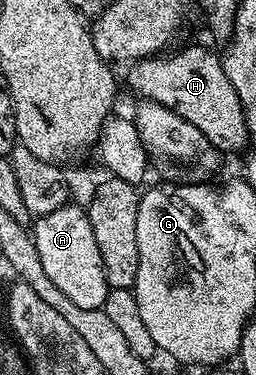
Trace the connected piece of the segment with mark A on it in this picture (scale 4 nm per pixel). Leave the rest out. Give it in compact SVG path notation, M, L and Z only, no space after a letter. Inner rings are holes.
M67 203L64 207L52 211L52 215L37 218L33 222L34 227L32 225L32 236L36 251L40 251L40 263L44 263L44 272L47 273L48 279L52 279L52 283L56 283L56 287L60 287L60 291L64 291L64 295L72 299L72 303L76 303L79 307L100 309L106 302L108 292L104 263L100 259L100 247L96 247L96 235L92 235L92 223L87 210L74 204Z

